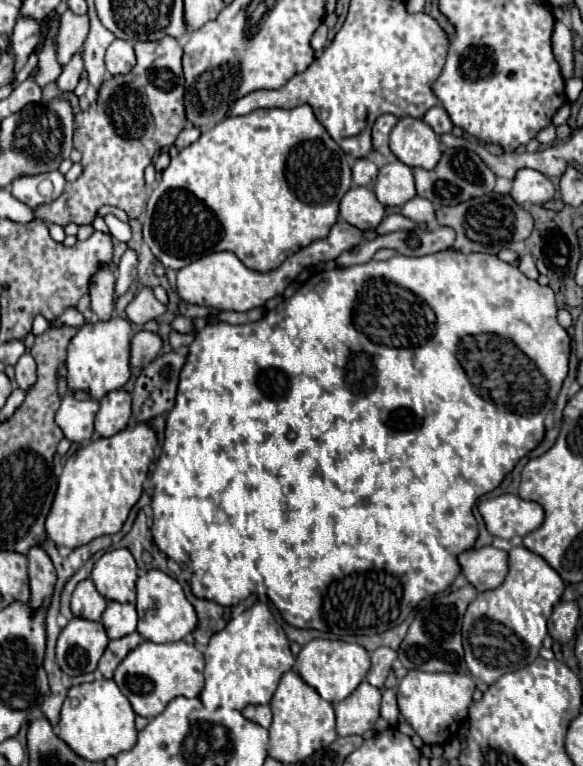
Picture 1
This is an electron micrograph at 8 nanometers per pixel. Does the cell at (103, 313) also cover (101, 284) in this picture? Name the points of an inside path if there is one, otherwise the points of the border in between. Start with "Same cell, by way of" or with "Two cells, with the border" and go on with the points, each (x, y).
Same cell, by way of (106, 299)

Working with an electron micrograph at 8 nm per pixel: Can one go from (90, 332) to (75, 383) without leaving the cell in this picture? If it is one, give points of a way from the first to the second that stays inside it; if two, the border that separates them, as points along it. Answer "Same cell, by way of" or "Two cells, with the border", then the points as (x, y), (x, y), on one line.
Same cell, by way of (75, 373)

